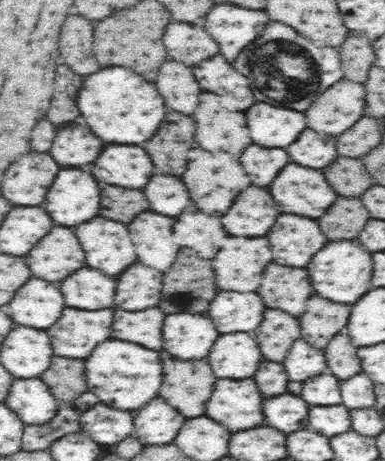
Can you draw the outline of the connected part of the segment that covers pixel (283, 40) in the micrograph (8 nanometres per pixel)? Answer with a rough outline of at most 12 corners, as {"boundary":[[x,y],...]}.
{"boundary":[[271,21],[233,67],[300,112],[343,77],[337,49]]}

